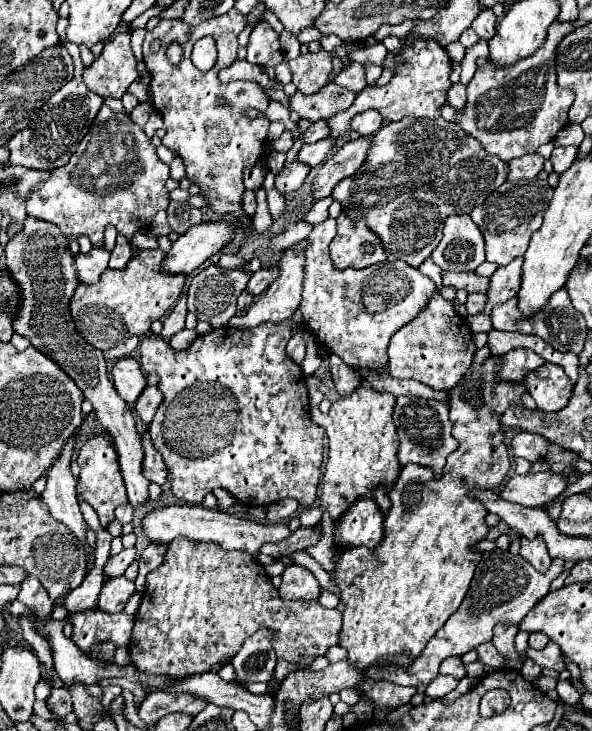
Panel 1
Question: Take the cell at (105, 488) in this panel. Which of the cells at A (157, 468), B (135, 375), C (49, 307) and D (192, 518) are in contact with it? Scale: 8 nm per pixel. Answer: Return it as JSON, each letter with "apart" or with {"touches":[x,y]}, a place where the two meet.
{"A":"apart","B":"apart","C":{"touches":[119,468]},"D":"apart"}

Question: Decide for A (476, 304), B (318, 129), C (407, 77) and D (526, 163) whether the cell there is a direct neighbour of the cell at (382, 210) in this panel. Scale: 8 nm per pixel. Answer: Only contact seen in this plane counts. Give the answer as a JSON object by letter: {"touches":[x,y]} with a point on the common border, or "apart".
{"A":"apart","B":"apart","C":{"touches":[415,117]},"D":{"touches":[508,171]}}

